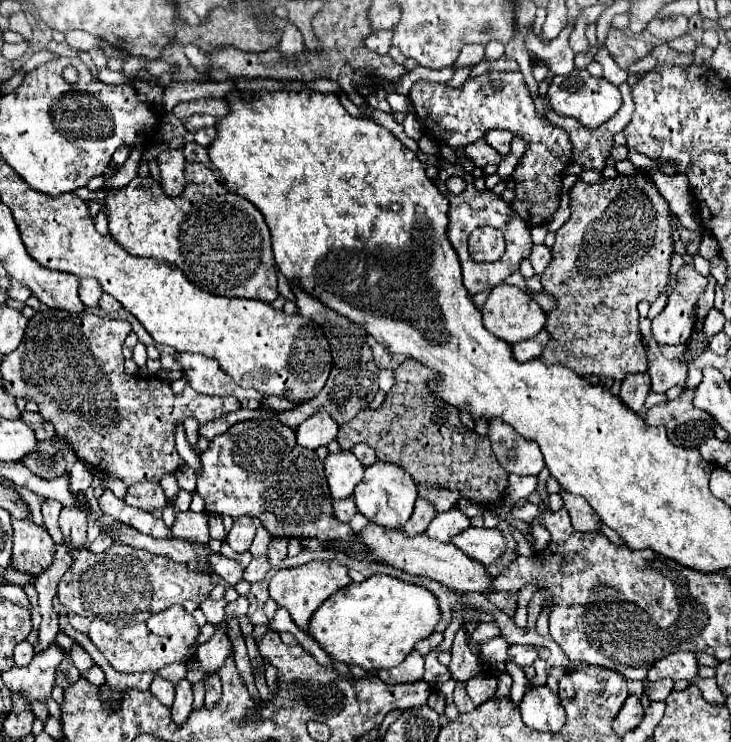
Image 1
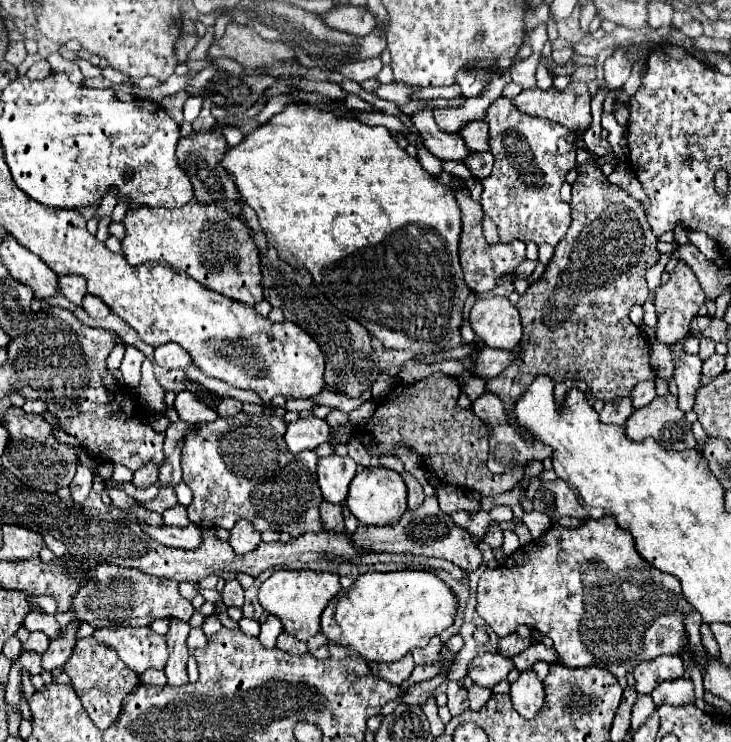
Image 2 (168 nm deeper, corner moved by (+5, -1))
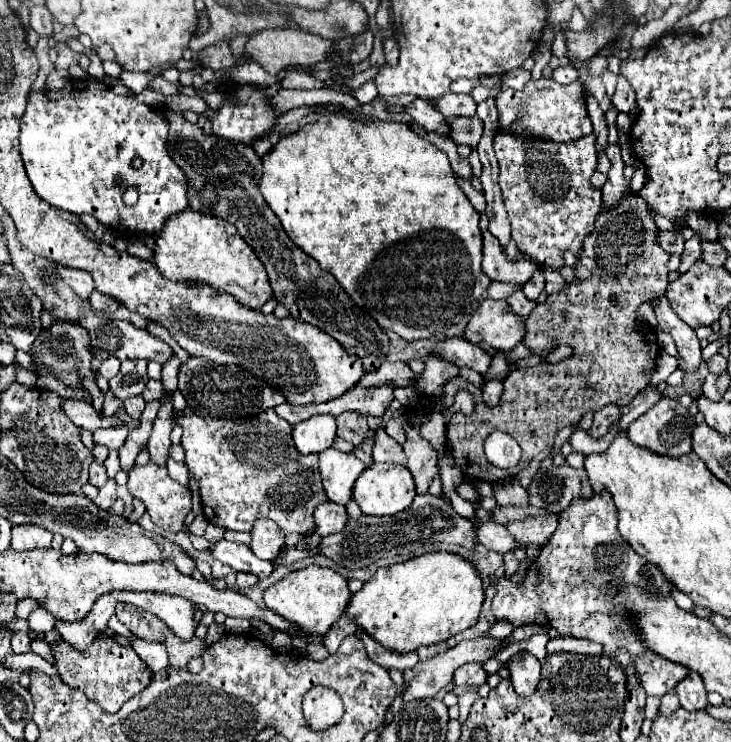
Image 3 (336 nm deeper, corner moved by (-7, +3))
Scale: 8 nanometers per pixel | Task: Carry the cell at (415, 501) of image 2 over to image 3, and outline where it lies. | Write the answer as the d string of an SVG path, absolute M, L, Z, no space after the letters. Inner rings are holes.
M406 424L408 440L404 444L404 452L408 456L408 470L414 476L416 492L426 494L432 478L438 474L438 458L434 448L418 434L418 424Z

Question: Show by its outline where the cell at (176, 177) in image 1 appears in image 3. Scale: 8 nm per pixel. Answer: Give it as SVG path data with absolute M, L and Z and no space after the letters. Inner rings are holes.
M96 78L80 80L62 90L42 88L38 92L30 92L20 126L20 152L36 194L48 204L70 214L92 214L98 222L122 234L158 232L168 216L188 208L188 180L182 168L168 156L168 118L164 112L164 106L152 108L136 98L118 96L104 80ZM134 158L142 160L140 170L132 168ZM128 186L136 186L140 190L140 204L126 206L122 202L122 192Z

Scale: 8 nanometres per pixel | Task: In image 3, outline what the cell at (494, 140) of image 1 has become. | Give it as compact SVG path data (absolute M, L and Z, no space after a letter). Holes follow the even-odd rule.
M456 116L456 118L446 118L452 132L450 132L450 138L456 142L456 144L466 144L466 146L472 146L476 148L480 136L482 136L482 130L484 130L484 124L482 120L478 120L478 116L474 118L464 118L464 116Z

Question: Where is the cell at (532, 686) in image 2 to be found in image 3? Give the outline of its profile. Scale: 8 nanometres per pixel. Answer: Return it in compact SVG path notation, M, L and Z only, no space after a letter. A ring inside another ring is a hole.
M532 654L516 658L510 662L508 670L512 676L512 684L516 688L516 694L532 696L532 692L536 692L536 688L540 684L540 676L542 676L538 658L534 658Z

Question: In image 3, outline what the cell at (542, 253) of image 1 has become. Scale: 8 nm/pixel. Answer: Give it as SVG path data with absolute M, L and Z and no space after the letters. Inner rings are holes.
M536 270L534 276L532 276L532 280L528 280L528 282L522 286L522 292L524 292L530 300L536 300L542 290L544 290L544 274L542 274L542 270Z

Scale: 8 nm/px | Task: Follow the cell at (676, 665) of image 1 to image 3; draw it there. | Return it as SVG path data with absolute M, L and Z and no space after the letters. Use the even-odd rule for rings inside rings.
M654 652L632 658L638 670L638 678L650 696L664 696L690 672L686 666L670 662Z

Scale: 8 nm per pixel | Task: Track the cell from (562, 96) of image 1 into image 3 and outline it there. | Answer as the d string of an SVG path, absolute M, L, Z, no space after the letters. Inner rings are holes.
M530 80L520 92L504 88L496 96L496 106L500 112L500 128L510 132L522 132L536 138L548 138L556 142L570 142L582 138L582 126L588 124L586 110L586 88L580 80L572 84L558 84L556 80Z

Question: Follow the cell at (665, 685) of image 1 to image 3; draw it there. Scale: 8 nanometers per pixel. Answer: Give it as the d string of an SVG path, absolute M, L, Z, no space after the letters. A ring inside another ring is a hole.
M690 672L684 680L680 680L680 684L676 684L676 694L680 698L682 708L686 710L702 710L708 706L708 698L706 698L706 690L704 690L704 682L702 676L698 672Z

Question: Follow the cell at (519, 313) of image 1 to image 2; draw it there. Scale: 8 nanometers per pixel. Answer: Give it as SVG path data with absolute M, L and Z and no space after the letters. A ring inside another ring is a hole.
M480 298L470 310L470 326L478 340L490 348L512 350L520 344L520 314L504 298Z

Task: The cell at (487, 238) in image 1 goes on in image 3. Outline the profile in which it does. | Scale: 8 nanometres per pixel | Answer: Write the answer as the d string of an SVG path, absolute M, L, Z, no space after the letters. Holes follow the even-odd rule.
M502 130L494 136L494 152L498 158L498 166L500 166L500 190L502 190L502 198L510 216L510 224L512 224L512 240L518 244L520 252L532 256L536 262L540 264L550 264L552 268L562 266L562 252L570 250L570 252L580 252L582 248L582 240L586 234L592 232L594 228L594 220L596 214L600 212L600 204L602 204L602 194L600 190L594 190L590 186L590 176L596 172L596 136L582 136L580 140L574 140L572 144L562 144L562 142L554 142L554 140L536 140L536 138L528 138L516 132L508 132L504 134Z

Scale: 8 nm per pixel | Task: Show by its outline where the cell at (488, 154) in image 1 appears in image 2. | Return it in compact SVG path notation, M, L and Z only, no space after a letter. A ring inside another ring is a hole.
M426 104L418 112L410 116L412 124L416 126L422 144L428 152L432 152L440 160L464 160L470 152L464 148L464 140L460 140L458 134L448 134L438 128L432 116L432 104Z

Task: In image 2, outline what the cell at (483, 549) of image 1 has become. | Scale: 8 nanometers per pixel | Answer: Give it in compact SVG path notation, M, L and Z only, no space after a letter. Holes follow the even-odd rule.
M426 496L424 504L418 510L406 510L402 518L388 526L366 526L360 524L356 532L350 536L354 548L374 554L416 554L416 556L428 556L428 558L442 558L456 566L460 566L464 572L474 572L482 564L482 554L478 546L472 542L470 534L456 526L448 514L444 514L438 506L436 496Z

